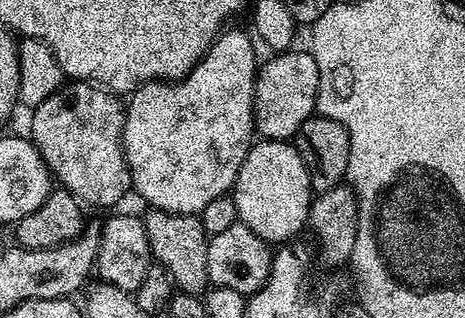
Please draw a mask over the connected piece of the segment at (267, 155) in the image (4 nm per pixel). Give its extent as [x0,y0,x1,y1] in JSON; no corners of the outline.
[233,139,313,246]

